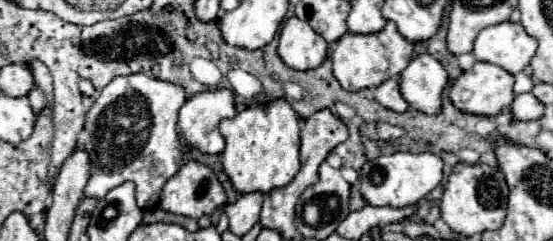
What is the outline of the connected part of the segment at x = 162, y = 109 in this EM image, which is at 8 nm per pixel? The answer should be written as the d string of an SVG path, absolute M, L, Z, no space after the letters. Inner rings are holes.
M145 73L115 77L101 91L79 133L77 147L85 149L91 157L91 177L85 187L85 197L101 199L113 187L133 181L137 187L137 205L141 209L155 209L161 187L183 163L177 113L185 99L181 85Z

